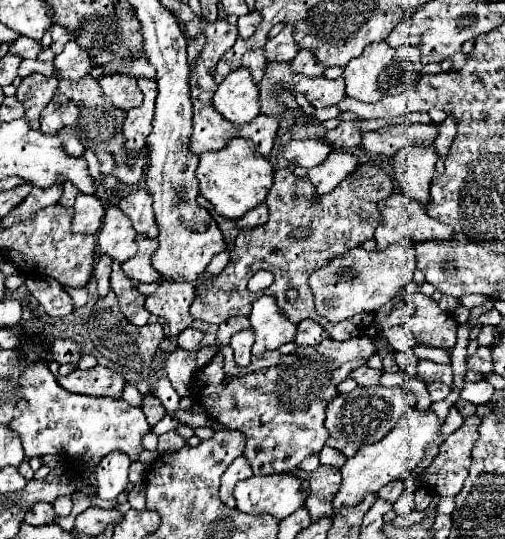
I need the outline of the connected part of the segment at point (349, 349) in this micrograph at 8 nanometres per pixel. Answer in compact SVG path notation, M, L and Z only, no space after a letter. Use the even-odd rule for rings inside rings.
M367 335L349 339L349 341L325 339L325 343L321 343L319 347L299 347L297 353L283 357L285 361L281 365L257 369L243 377L229 377L223 371L223 355L217 353L203 369L197 371L191 397L205 407L207 415L213 421L219 421L231 429L243 431L243 435L247 437L245 457L249 459L255 475L287 473L287 471L293 471L305 457L321 453L321 449L329 437L329 431L323 425L325 407L327 407L329 399L333 399L337 395L337 385L343 379L347 379L349 371L353 371L353 367L365 365L373 353L375 353L373 341Z

